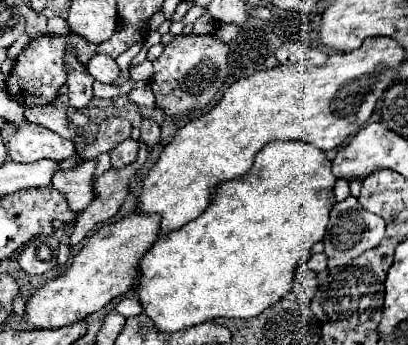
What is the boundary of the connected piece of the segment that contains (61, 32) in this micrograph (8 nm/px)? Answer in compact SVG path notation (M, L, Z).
M54 16L54 18L48 20L48 34L50 36L68 36L70 34L70 28L68 28L66 20Z

